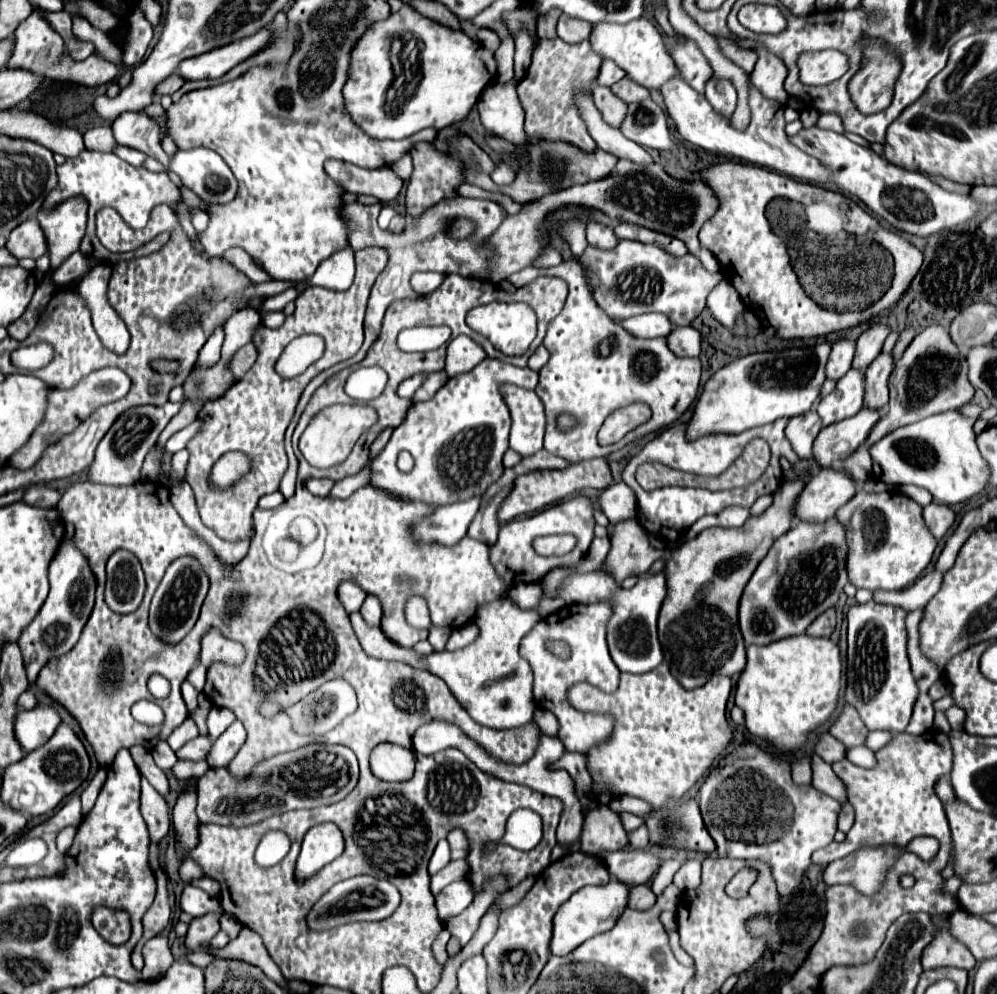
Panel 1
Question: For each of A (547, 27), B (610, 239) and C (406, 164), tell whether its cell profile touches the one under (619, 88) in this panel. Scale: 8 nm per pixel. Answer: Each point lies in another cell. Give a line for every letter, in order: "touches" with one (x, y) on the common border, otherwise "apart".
A: apart
B: apart
C: apart

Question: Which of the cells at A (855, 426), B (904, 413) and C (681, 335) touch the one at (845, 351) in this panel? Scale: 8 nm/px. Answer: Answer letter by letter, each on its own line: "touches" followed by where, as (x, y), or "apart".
A: apart
B: apart
C: apart

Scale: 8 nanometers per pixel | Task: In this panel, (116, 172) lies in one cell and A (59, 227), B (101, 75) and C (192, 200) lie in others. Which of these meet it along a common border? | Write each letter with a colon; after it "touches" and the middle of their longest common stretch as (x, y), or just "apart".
A: touches (87, 212)
B: apart
C: touches (181, 194)

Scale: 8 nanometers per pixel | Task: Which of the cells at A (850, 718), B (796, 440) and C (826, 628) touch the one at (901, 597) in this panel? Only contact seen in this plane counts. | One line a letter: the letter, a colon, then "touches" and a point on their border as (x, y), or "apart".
A: apart
B: apart
C: apart

